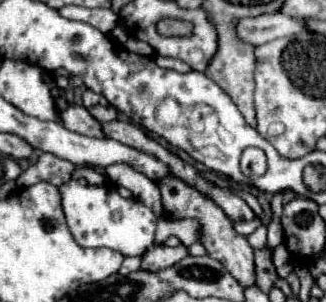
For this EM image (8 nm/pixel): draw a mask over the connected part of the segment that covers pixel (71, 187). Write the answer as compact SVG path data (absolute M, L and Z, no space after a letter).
M75 179L61 185L63 195L63 211L67 217L67 225L81 247L109 247L125 257L143 255L155 237L157 217L137 199L125 199L117 193L113 185L79 185Z

